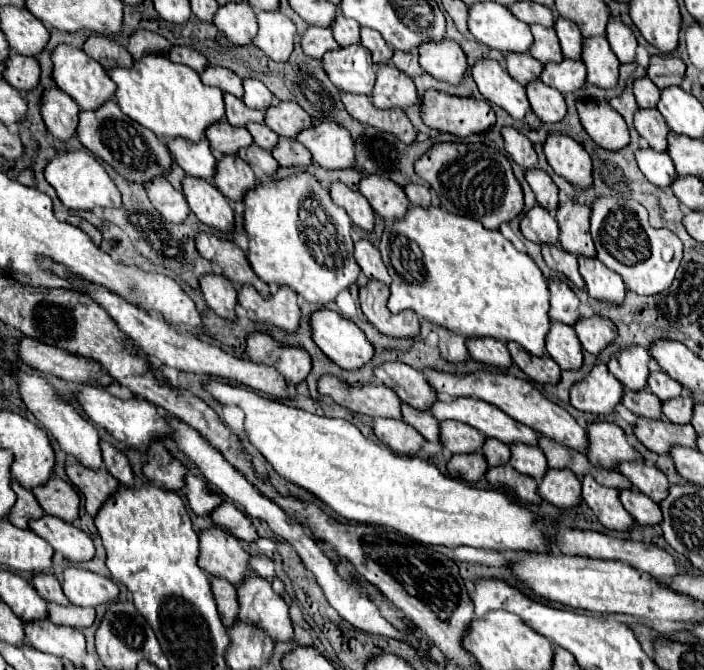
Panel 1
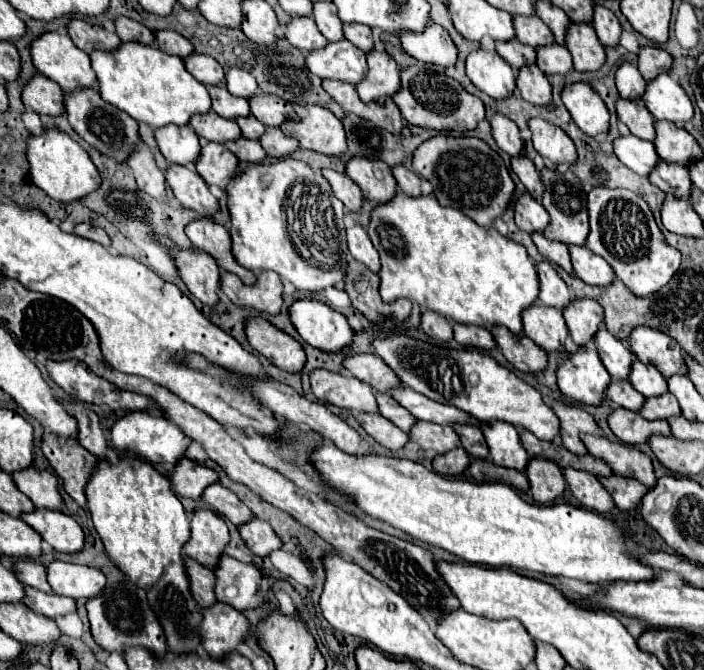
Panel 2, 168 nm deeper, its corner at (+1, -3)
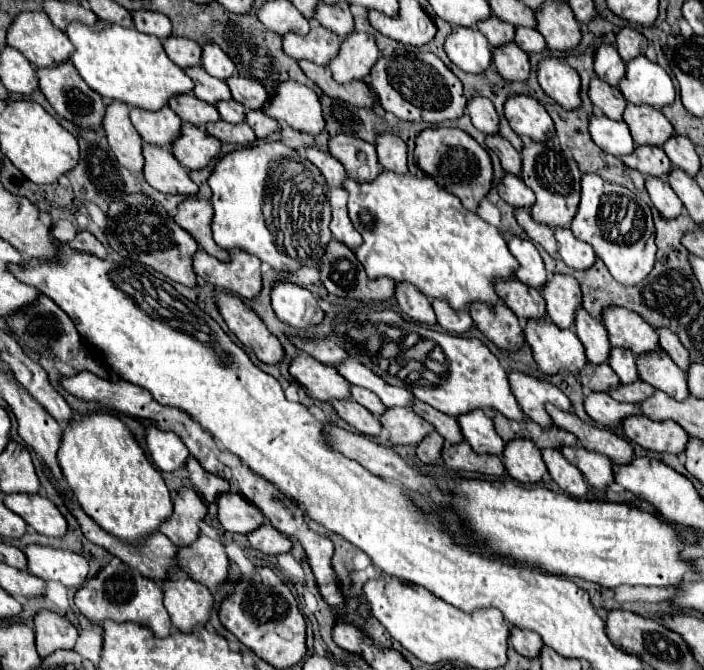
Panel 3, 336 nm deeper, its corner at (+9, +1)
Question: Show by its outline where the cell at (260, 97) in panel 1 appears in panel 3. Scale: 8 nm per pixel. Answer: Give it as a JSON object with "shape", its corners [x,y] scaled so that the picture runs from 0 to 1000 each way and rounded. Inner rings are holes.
{"shape":[[[293,64],[287,70],[287,100],[310,118],[324,118],[324,112],[335,106],[332,91],[304,64]]]}

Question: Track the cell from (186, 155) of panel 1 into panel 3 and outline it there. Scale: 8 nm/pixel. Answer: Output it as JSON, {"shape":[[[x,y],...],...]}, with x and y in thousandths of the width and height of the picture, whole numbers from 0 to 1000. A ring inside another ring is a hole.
{"shape":[[[188,160],[185,178],[205,213],[233,219],[256,201],[259,181],[241,160],[233,160],[233,166],[193,166],[193,160]]]}

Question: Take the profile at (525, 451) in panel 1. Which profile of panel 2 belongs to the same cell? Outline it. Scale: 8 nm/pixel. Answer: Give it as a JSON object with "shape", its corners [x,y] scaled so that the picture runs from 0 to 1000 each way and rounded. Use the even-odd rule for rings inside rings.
{"shape":[[[705,628],[693,637],[688,637],[688,652],[693,658],[696,682],[705,694],[724,697],[733,703],[747,703],[747,694],[753,688],[753,679],[747,679],[741,661],[739,661],[739,646],[733,637]]]}

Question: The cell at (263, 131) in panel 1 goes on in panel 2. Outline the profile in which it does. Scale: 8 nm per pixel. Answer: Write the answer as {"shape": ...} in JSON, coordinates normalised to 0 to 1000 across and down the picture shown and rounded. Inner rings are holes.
{"shape":[[[341,175],[341,178],[335,178],[335,184],[344,196],[344,204],[349,204],[349,207],[366,210],[369,201],[375,201],[375,196],[378,196],[378,190],[369,181],[364,181],[364,175]]]}

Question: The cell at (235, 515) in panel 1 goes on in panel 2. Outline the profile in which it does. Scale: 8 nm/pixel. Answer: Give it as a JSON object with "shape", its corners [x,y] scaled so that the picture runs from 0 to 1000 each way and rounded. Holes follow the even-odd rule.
{"shape":[[[366,772],[341,784],[338,793],[341,793],[341,801],[347,804],[347,810],[352,813],[352,819],[369,831],[378,831],[384,822],[398,819],[398,813],[401,813],[401,807],[392,801],[386,787]]]}

